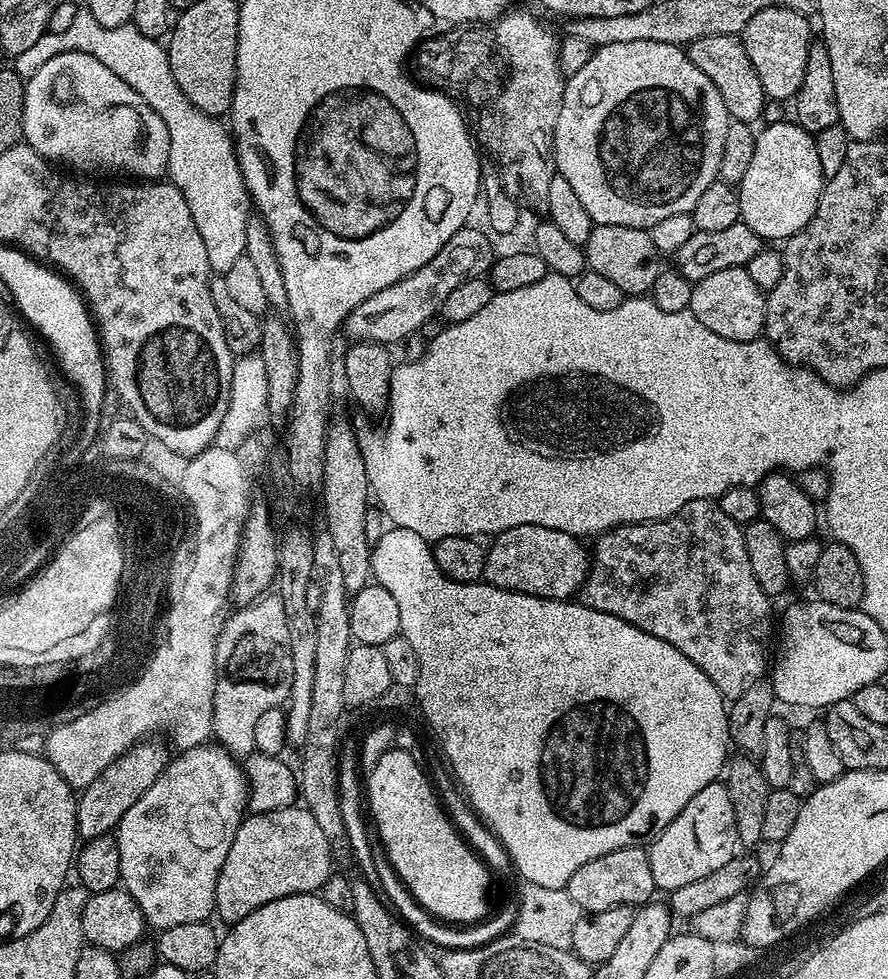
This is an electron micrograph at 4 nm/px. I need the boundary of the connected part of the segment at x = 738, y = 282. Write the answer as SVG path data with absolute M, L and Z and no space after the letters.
M743 267L718 270L718 274L695 281L690 310L702 326L710 326L710 330L722 334L722 338L755 340L764 332L765 307L766 300L760 287L750 278L747 267Z

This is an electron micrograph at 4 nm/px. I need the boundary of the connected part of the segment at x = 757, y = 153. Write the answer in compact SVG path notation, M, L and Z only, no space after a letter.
M795 122L789 124L772 124L769 128L760 128L756 137L756 145L754 146L754 159L750 161L750 170L746 170L746 174L740 180L738 191L740 193L740 220L750 226L750 230L754 230L761 238L768 242L776 242L772 240L787 241L789 236L793 236L795 232L800 232L810 222L810 218L816 212L816 204L820 201L820 190L826 183L826 177L822 174L820 163L818 162L818 150L816 149L816 141L813 133L808 132L805 128L801 128Z

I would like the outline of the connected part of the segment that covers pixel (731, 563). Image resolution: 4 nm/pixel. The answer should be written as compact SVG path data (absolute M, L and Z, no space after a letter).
M715 499L690 502L681 512L673 512L664 520L654 520L646 524L621 524L608 532L601 532L599 536L595 537L594 544L596 544L596 549L594 547L591 549L588 578L584 581L582 589L583 599L589 608L606 614L614 614L614 618L622 618L626 622L638 626L638 630L646 630L646 634L654 634L654 638L662 638L662 642L670 642L670 646L682 650L682 654L686 654L686 658L690 658L690 662L694 662L694 666L698 666L707 674L710 682L714 682L714 686L718 686L718 690L725 698L742 695L751 684L757 683L763 677L760 676L763 672L765 675L770 664L768 639L771 636L773 639L774 636L774 624L772 628L773 601L764 593L762 586L758 586L758 578L754 578L754 574L750 570L750 558L746 554L743 527L737 524L734 518L727 517Z

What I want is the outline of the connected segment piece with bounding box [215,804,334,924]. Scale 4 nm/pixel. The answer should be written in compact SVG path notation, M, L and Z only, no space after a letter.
M295 804L247 815L234 836L215 887L215 900L228 900L228 916L222 922L232 924L232 912L236 912L232 908L236 904L236 880L244 880L244 888L248 888L252 900L256 896L272 896L272 876L276 872L288 872L288 884L284 884L288 893L316 892L323 889L332 875L332 857L334 851L328 838L305 806Z

